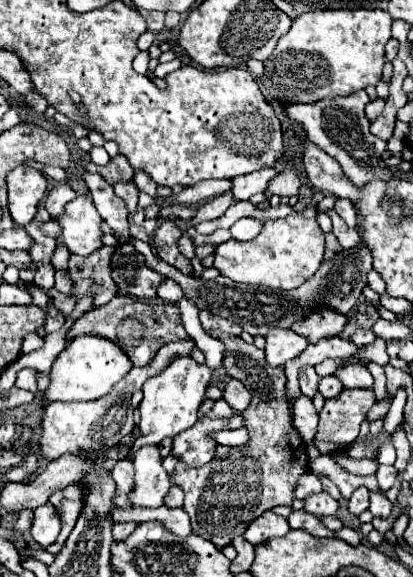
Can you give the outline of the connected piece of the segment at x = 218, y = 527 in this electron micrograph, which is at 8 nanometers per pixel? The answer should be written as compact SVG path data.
M221 332L207 334L225 344L225 374L247 384L251 392L251 404L243 412L249 440L243 448L217 448L211 464L203 468L187 468L187 464L177 462L171 482L185 492L183 510L191 518L193 534L203 536L221 550L229 546L235 536L243 534L263 512L293 504L297 480L309 470L309 456L307 444L291 424L291 398L285 386L285 370L271 368L265 360L265 352L255 348L255 344L243 342L239 336Z

